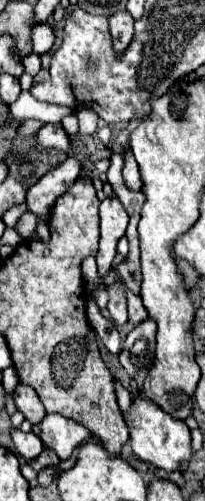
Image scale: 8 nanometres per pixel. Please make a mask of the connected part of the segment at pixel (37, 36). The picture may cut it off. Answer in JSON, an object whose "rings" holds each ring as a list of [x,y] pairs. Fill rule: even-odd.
{"rings":[[[36,24],[32,28],[32,42],[34,42],[34,52],[36,54],[46,54],[50,52],[52,44],[54,44],[54,32],[50,24]]]}

